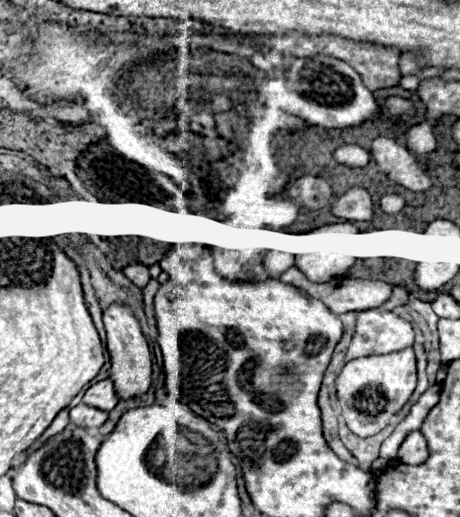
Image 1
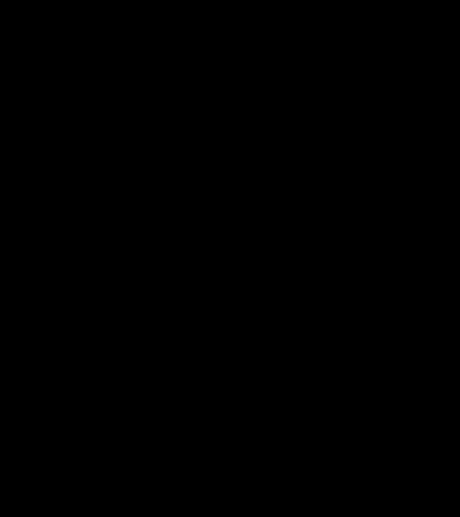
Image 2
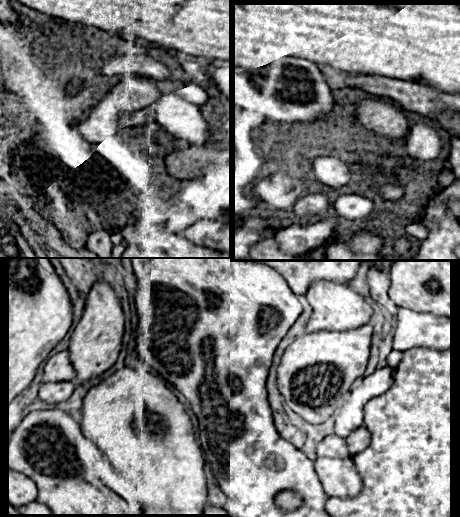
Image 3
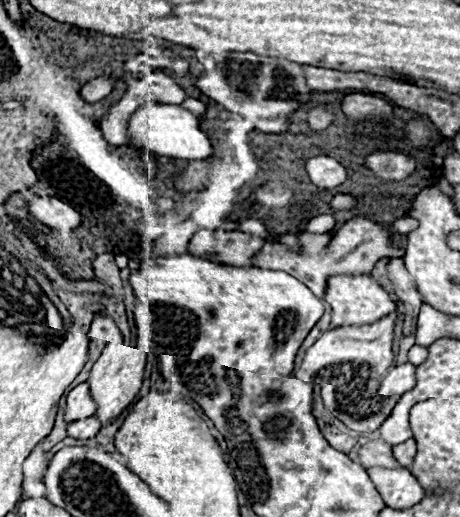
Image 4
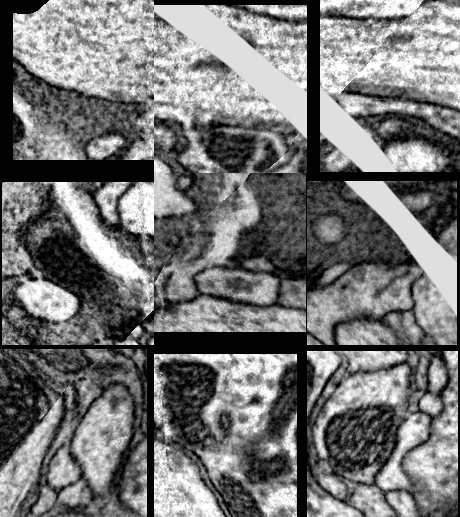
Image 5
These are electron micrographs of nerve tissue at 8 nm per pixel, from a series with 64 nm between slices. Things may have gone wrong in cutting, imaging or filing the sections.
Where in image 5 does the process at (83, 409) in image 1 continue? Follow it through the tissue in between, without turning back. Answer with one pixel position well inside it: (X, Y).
(77, 495)

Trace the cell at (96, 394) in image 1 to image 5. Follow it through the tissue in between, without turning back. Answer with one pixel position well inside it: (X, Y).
(63, 472)

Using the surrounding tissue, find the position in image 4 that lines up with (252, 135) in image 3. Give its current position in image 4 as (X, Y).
(243, 140)

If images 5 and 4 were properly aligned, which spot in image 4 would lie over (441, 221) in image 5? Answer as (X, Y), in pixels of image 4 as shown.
(416, 189)

